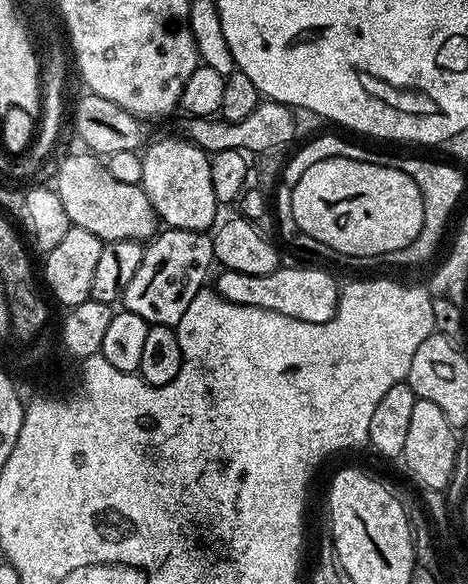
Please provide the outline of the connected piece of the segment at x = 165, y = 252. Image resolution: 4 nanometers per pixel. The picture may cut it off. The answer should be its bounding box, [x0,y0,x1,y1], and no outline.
[121,228,214,327]

